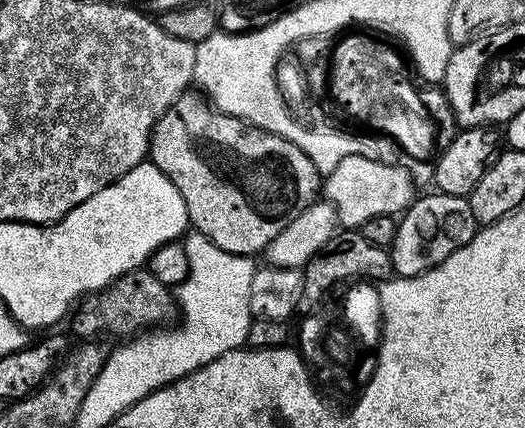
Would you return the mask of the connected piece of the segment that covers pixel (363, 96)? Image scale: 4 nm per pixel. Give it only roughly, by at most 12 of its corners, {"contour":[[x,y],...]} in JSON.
{"contour":[[356,26],[331,45],[337,110],[385,137],[420,116],[425,83],[397,36]]}

